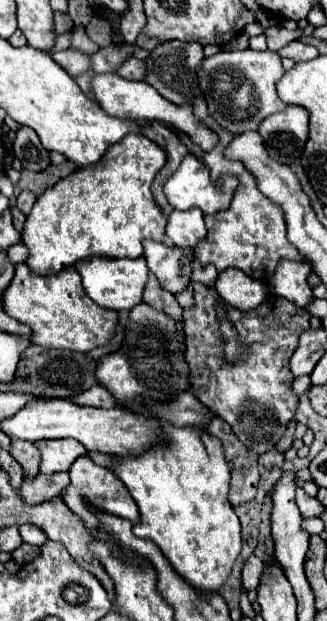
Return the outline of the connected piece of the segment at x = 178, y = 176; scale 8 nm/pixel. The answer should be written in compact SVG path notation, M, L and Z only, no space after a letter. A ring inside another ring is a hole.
M191 154L183 158L163 192L175 210L199 208L205 214L217 214L227 208L225 184L213 186L207 166Z

